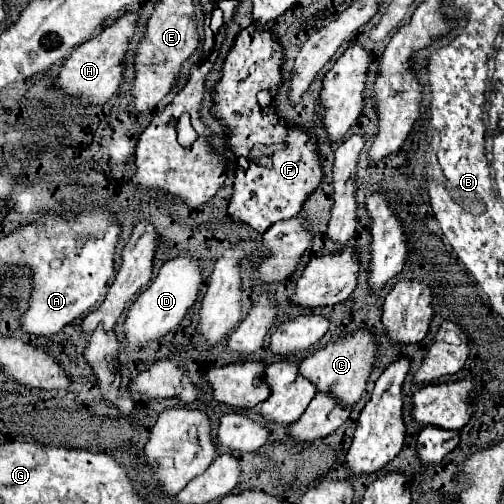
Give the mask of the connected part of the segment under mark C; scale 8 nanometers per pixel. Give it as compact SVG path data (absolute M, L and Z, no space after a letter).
M356 329L352 335L344 339L336 339L324 347L314 349L300 365L300 371L304 377L308 377L314 385L318 385L318 391L330 391L338 397L342 405L354 405L360 401L360 397L366 391L368 377L372 373L374 361L378 353L378 341L372 329Z

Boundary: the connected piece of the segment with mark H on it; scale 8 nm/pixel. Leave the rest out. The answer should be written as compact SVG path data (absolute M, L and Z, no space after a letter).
M130 11L116 19L110 27L106 27L98 37L82 43L68 61L62 65L62 71L56 79L56 87L72 97L78 97L80 105L102 105L106 103L124 81L124 57L128 45L132 43L134 31L138 25L138 13Z

